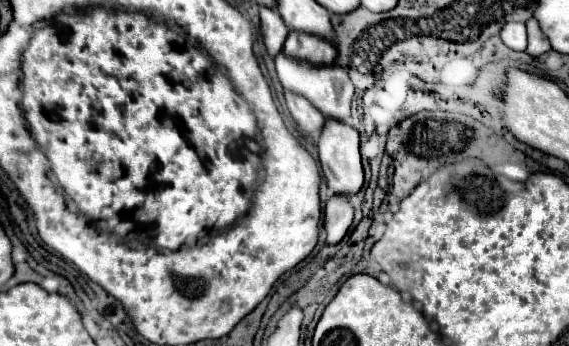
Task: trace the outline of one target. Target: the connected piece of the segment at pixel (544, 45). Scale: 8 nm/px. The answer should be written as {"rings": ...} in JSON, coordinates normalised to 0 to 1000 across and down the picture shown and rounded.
{"rings":[[[930,52],[930,64],[926,64],[926,98],[930,98],[926,150],[930,150],[933,162],[947,162],[947,156],[968,145],[965,110],[958,110],[958,98],[951,92],[951,81],[947,81],[947,69],[944,69],[940,52]]]}

